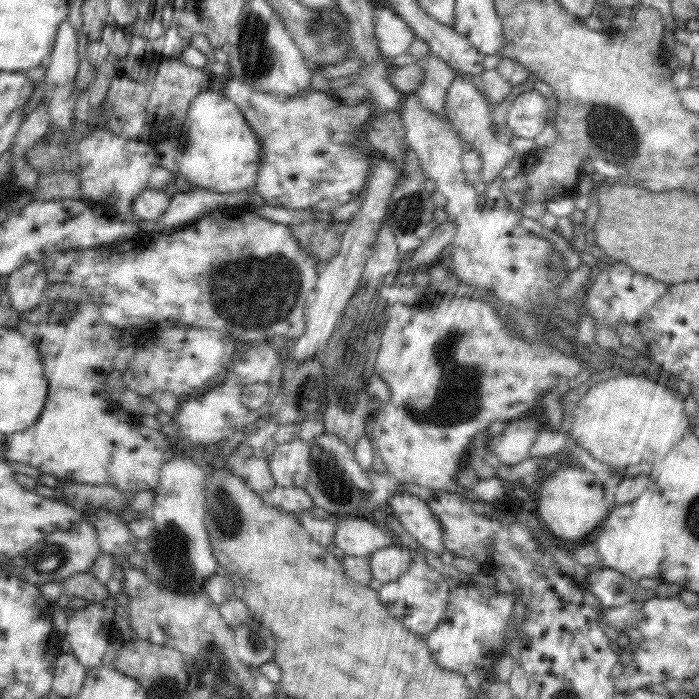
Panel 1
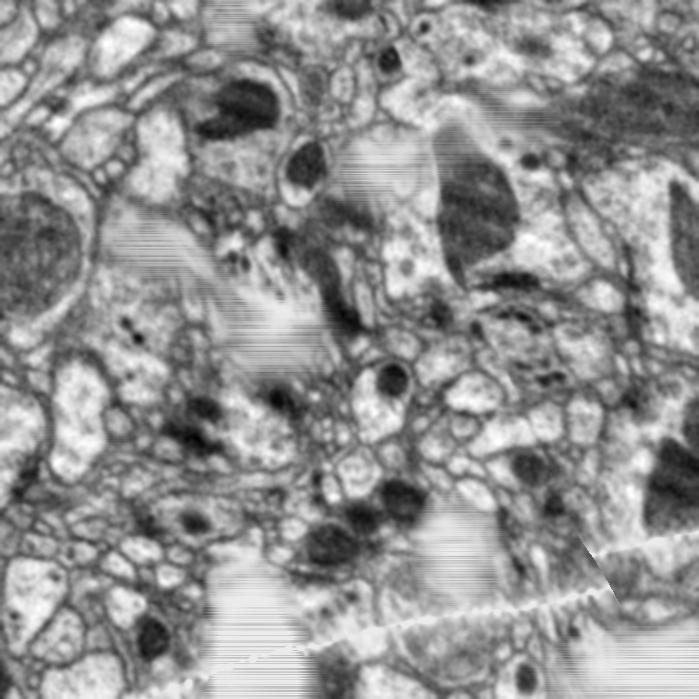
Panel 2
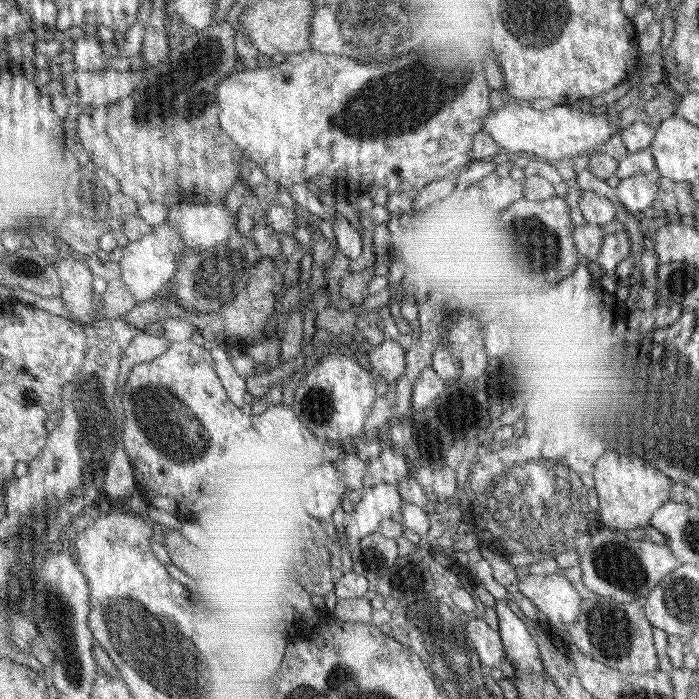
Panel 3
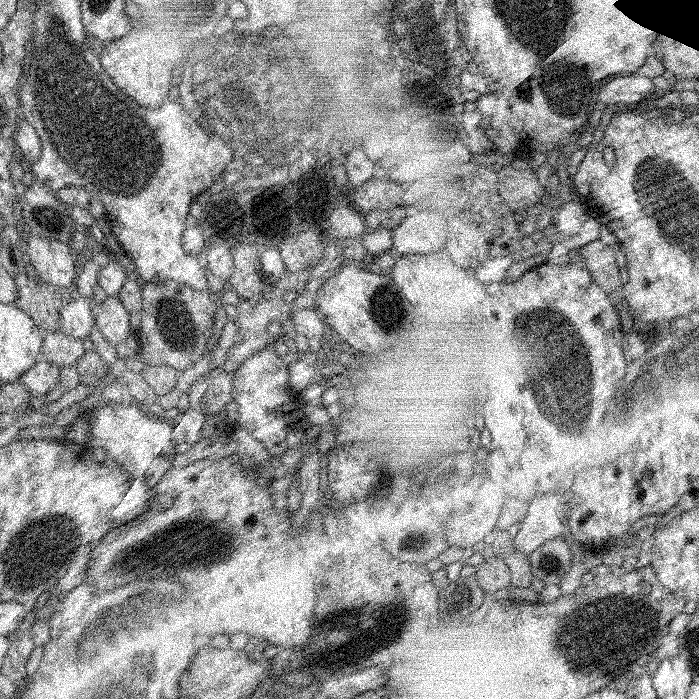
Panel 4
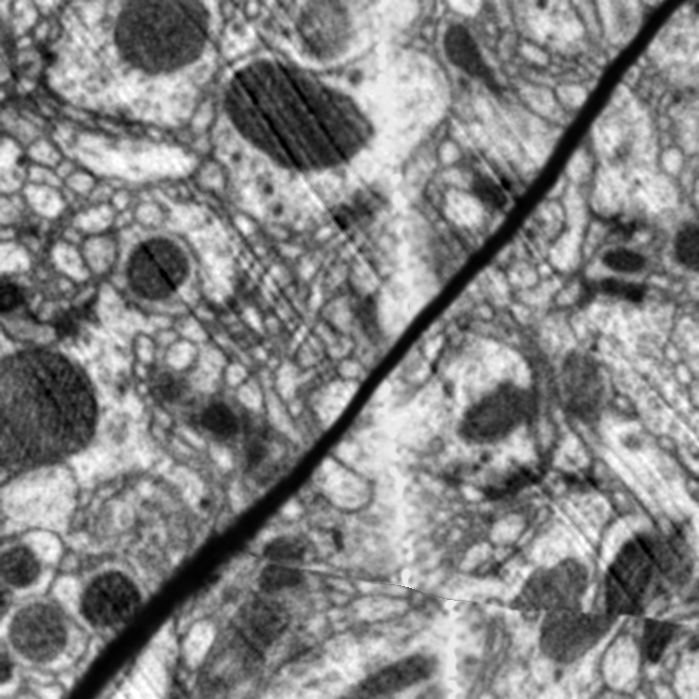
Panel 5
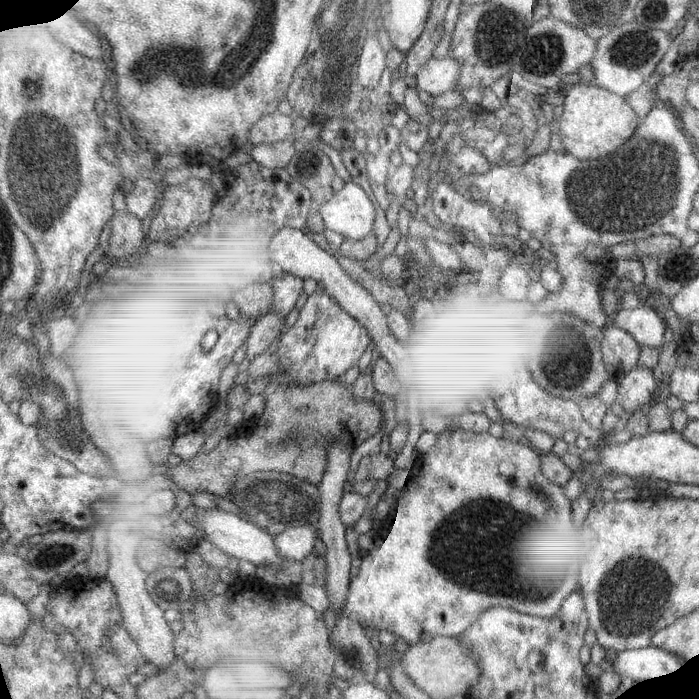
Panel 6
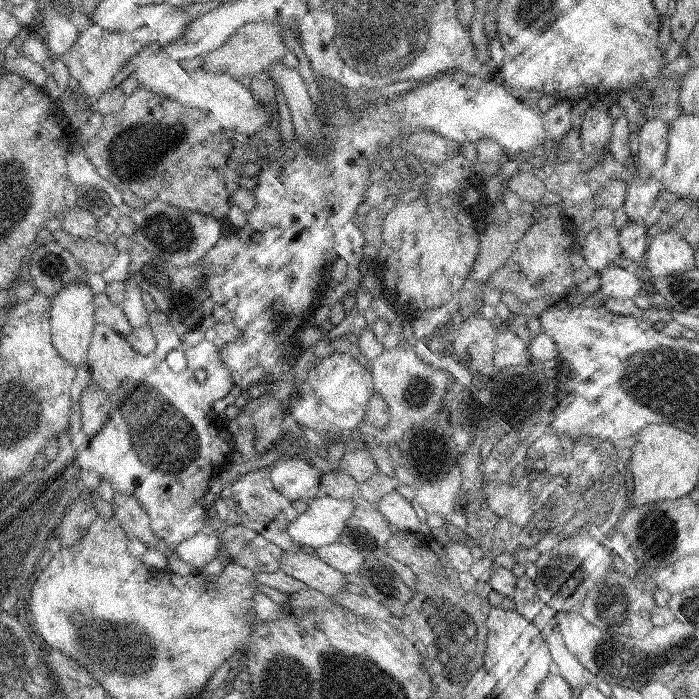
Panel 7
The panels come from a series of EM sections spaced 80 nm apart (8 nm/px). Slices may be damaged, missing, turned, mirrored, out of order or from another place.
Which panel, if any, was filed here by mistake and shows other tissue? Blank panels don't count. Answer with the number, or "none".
1

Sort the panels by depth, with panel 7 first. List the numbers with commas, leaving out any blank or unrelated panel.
7, 2, 4, 3, 5, 6

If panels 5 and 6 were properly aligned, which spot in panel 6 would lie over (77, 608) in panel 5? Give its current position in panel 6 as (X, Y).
(573, 33)

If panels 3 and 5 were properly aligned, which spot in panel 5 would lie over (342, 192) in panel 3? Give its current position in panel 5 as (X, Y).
(354, 213)

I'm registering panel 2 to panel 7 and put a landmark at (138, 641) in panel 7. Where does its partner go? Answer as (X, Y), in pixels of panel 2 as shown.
(695, 276)

